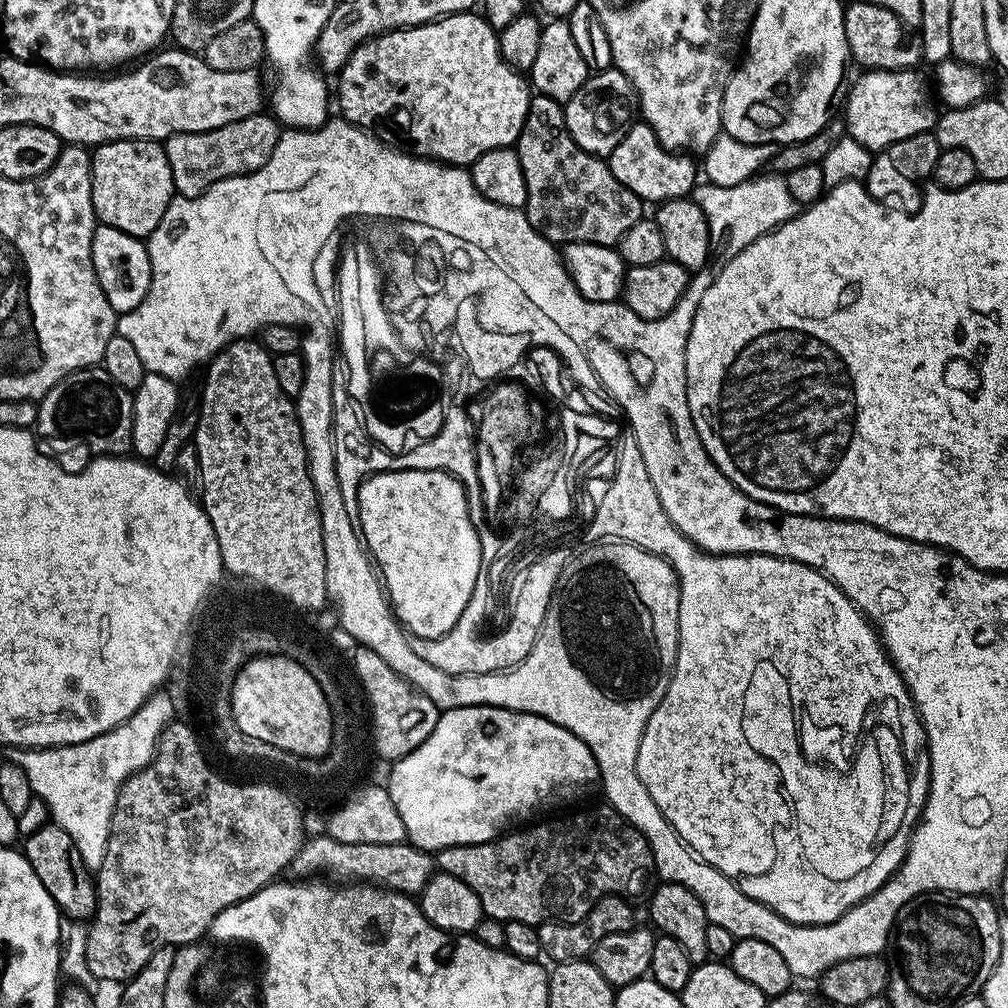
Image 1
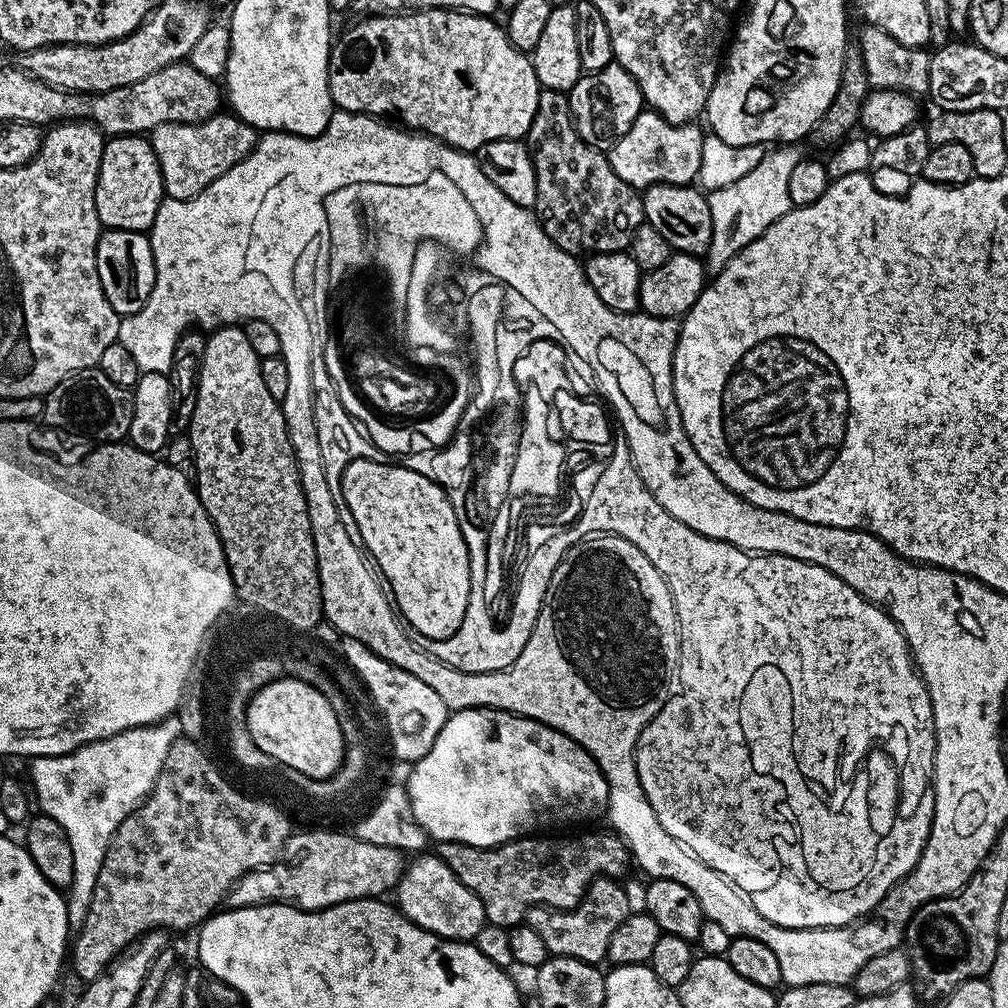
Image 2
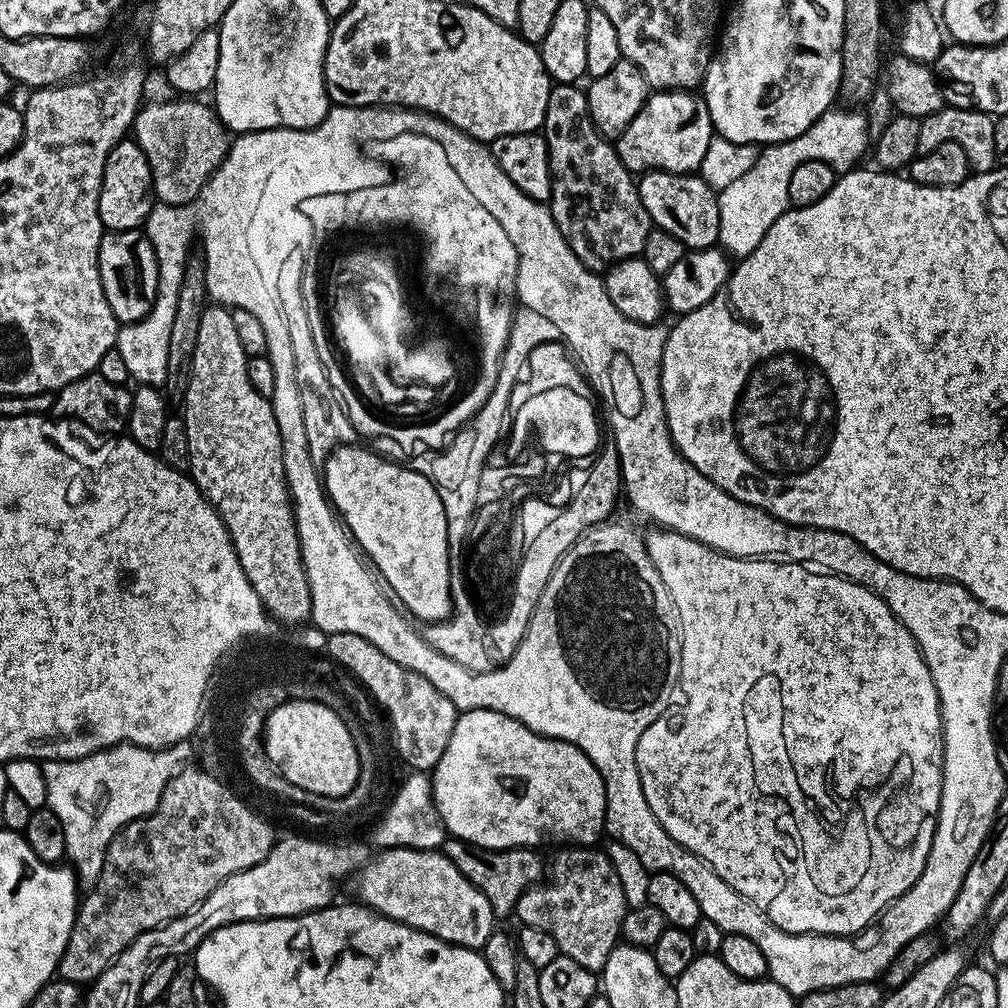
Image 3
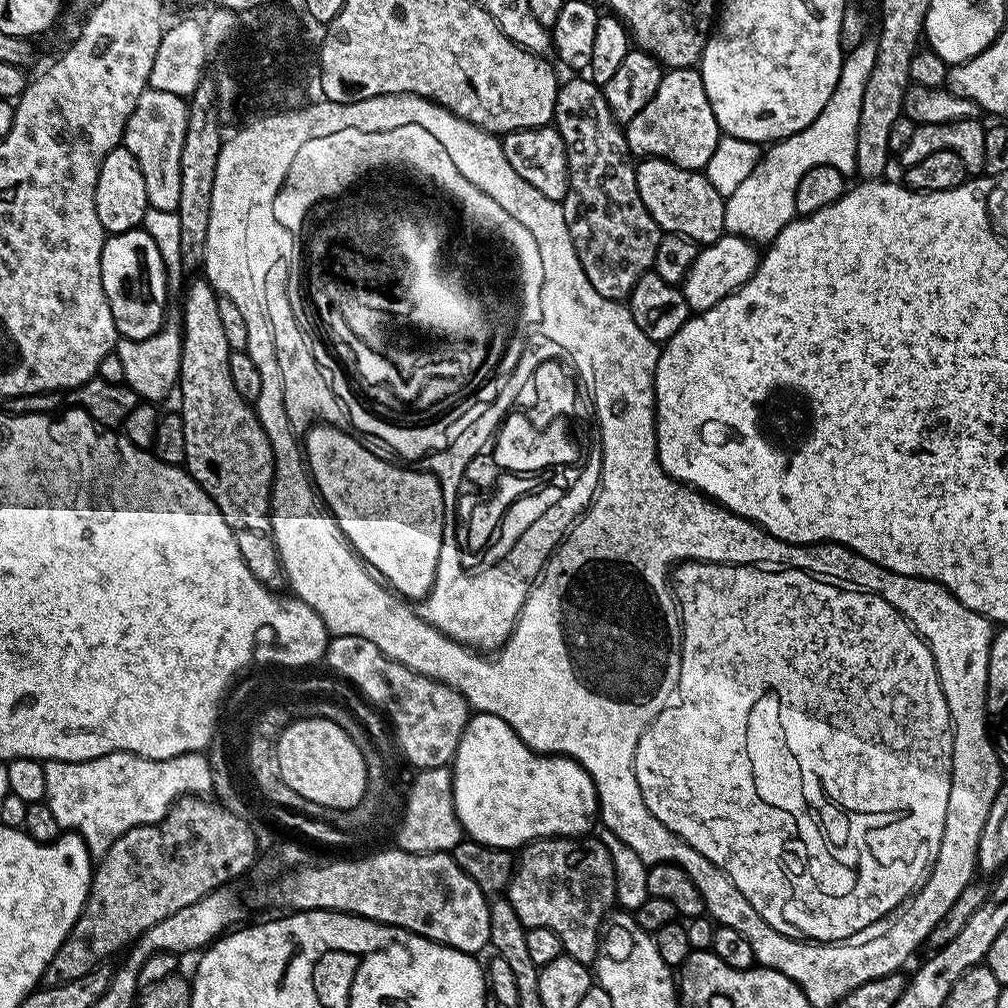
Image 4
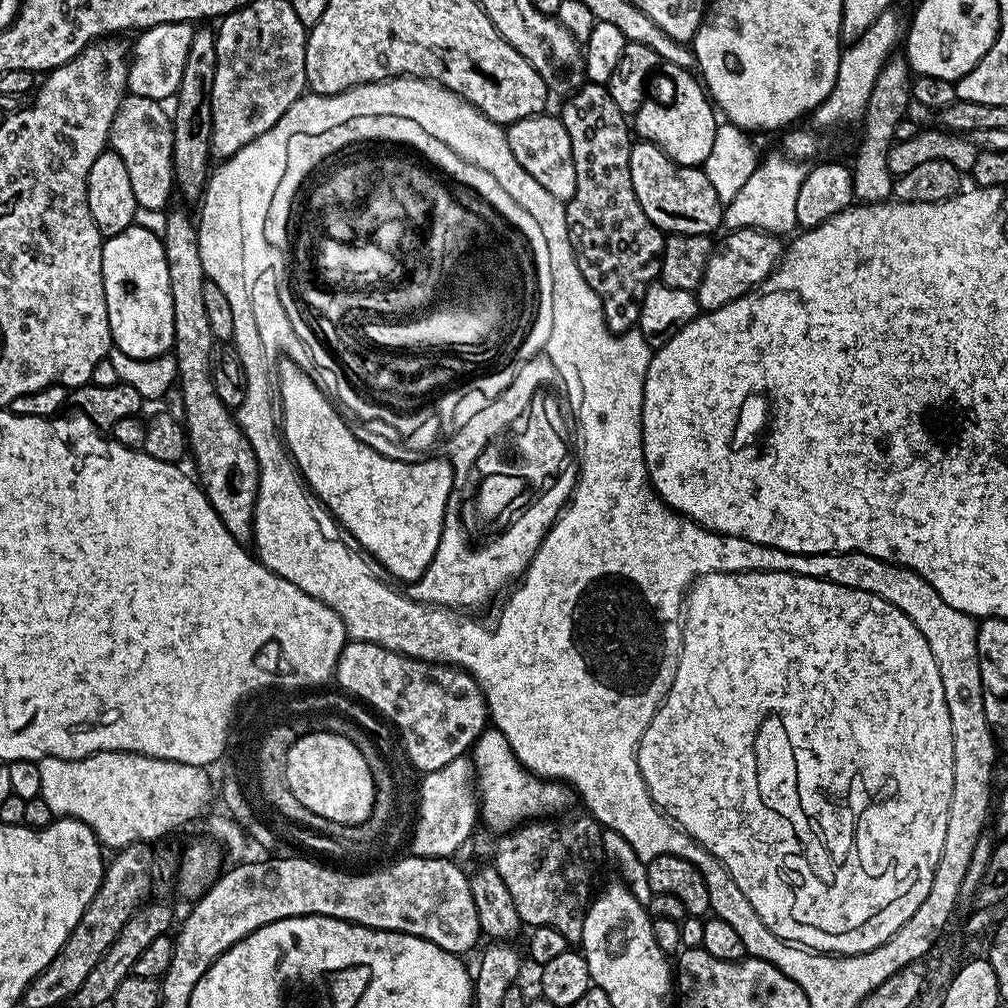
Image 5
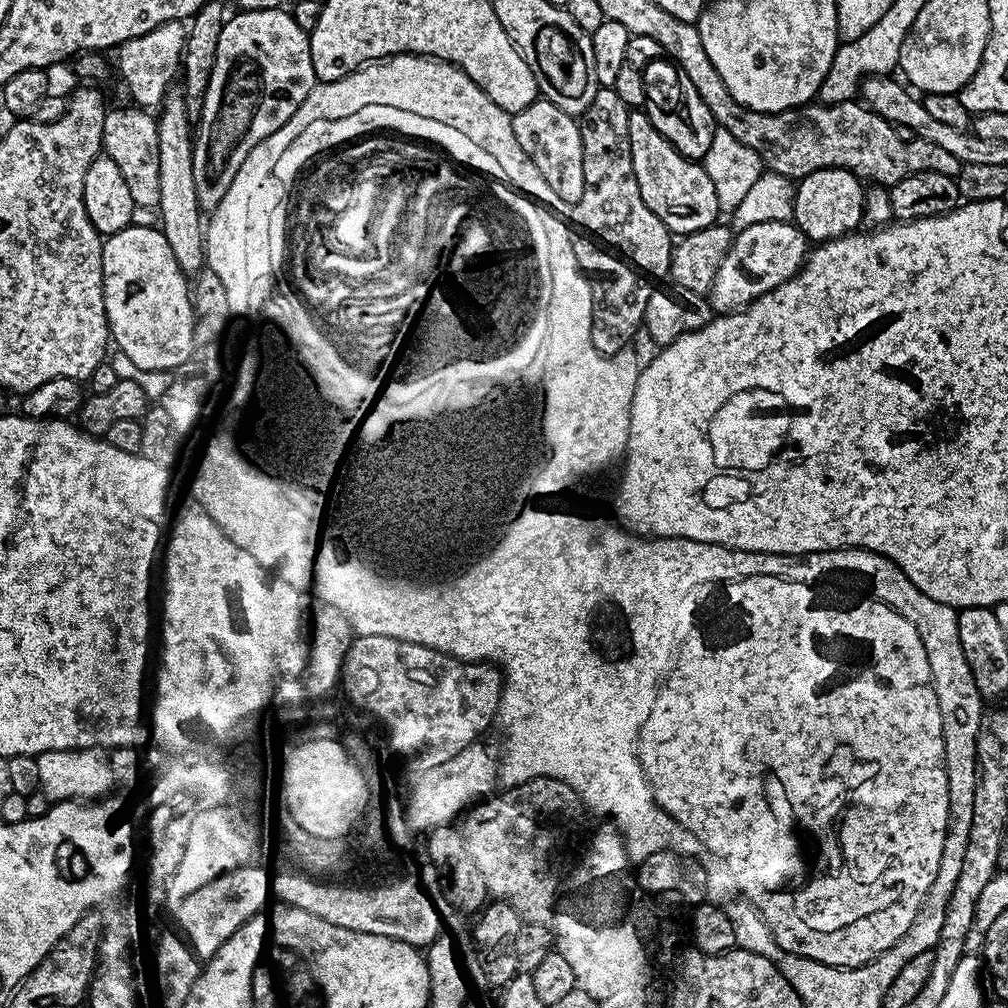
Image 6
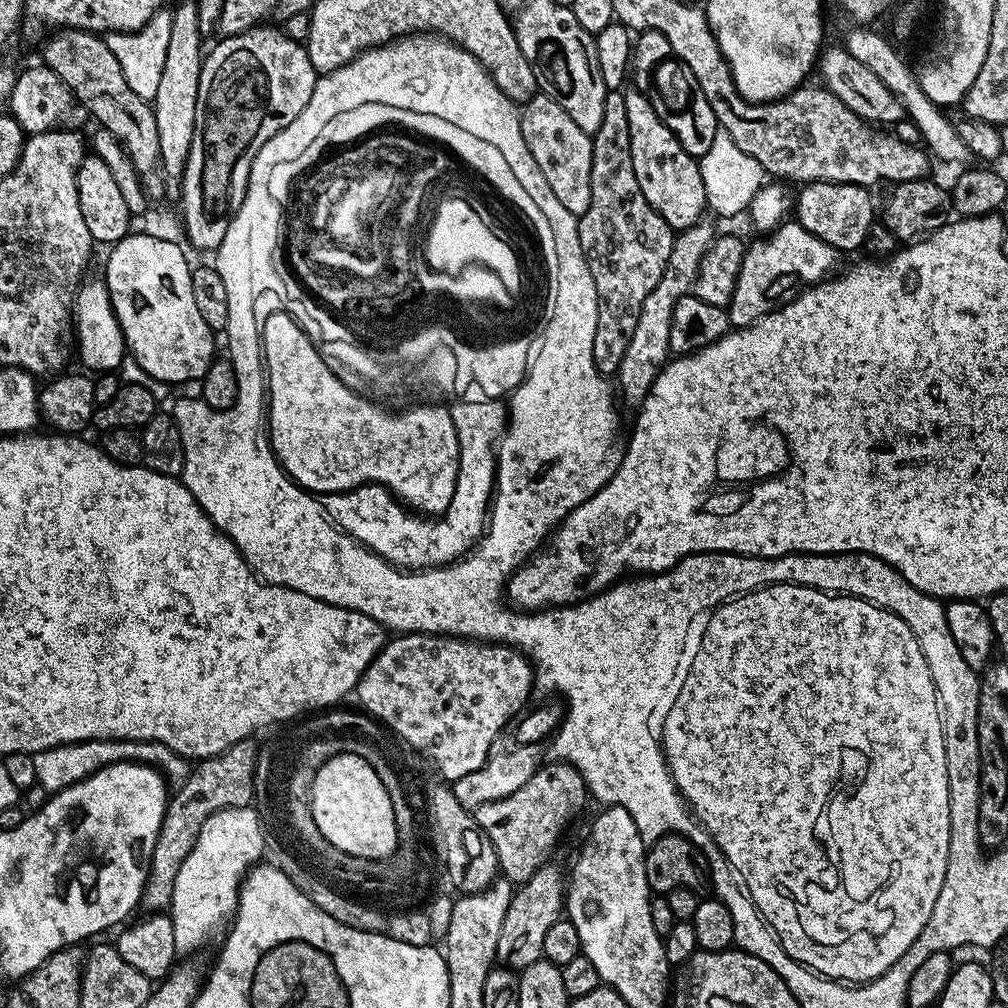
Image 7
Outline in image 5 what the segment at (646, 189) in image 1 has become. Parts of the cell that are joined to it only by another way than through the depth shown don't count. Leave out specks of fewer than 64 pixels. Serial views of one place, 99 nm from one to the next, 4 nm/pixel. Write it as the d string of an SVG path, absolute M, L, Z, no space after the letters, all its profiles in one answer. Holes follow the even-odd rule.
M670 64L667 65L666 71L668 80L672 83L672 101L669 104L659 104L652 98L645 99L643 106L634 114L635 135L641 141L658 146L675 164L687 168L702 166L706 158L710 158L710 150L714 146L718 123L717 109L703 83L689 69Z

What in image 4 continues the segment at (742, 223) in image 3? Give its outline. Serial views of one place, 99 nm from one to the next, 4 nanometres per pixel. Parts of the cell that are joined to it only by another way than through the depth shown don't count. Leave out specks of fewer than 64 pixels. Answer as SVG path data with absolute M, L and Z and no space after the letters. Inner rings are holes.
M861 39L858 46L847 49L830 102L822 106L822 114L798 134L775 141L763 149L758 166L738 185L724 202L724 230L727 235L751 240L757 246L767 245L796 216L794 194L802 174L814 166L829 164L848 178L855 173L854 146L858 146L858 114L862 114L862 93L874 71L876 41Z

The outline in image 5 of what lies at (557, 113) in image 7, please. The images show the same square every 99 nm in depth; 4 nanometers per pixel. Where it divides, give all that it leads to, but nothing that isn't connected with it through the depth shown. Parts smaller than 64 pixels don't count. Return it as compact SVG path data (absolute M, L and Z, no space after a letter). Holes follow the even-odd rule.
M548 115L527 116L507 125L510 154L514 154L522 170L526 170L526 174L531 174L545 190L550 190L554 198L567 202L574 198L576 185L574 150L570 150L570 134L566 134L566 126L562 126L559 115Z

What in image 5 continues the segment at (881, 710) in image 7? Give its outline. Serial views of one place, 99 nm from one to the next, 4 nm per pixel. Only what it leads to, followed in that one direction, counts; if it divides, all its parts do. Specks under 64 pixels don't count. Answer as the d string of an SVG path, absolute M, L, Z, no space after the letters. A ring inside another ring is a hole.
M711 572L698 576L692 581L686 593L686 609L682 618L682 637L680 645L680 661L674 665L672 684L666 689L664 703L657 707L650 726L642 734L640 744L636 748L636 757L642 778L648 787L648 793L656 807L680 828L686 835L692 836L714 858L722 862L722 866L738 882L738 890L750 898L750 906L766 922L766 926L774 934L778 934L789 942L803 941L804 928L812 932L822 932L828 936L844 936L862 927L867 920L872 920L883 908L891 906L895 900L903 898L910 892L909 905L916 907L922 904L922 898L930 894L930 882L934 882L934 870L938 866L938 858L942 854L942 842L946 842L946 822L950 814L950 802L954 794L954 734L950 726L950 710L946 706L946 690L942 690L942 678L938 674L938 666L926 638L892 604L887 604L872 592L859 592L846 584L834 584L818 580L813 576L796 576L792 572Z

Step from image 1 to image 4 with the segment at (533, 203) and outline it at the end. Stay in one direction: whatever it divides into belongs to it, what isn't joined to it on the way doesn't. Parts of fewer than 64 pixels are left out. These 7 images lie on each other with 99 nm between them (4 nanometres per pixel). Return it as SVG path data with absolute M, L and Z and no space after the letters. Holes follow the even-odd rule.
M591 78L572 79L576 80L568 80L565 84L563 81L557 87L554 106L554 126L566 146L568 159L568 189L562 201L566 226L570 230L578 262L582 262L582 270L586 270L586 278L590 278L590 286L594 286L602 298L624 302L632 293L638 278L652 271L654 250L658 250L662 229L656 225L650 210L646 210L638 194L636 164L626 151L628 143L621 121L616 120L608 109L603 87L595 84Z

